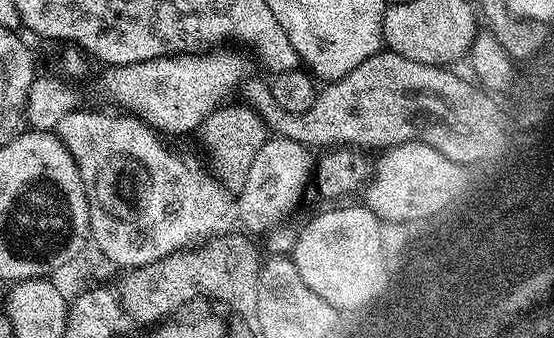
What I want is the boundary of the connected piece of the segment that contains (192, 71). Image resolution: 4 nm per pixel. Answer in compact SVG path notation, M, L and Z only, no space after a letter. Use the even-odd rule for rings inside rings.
M209 48L194 54L168 54L164 58L142 60L141 62L125 62L112 64L100 78L100 86L104 94L112 102L121 106L121 111L140 119L156 132L166 134L188 134L199 131L202 120L210 116L220 106L229 101L232 93L243 87L248 74L248 62L236 50L228 48Z

